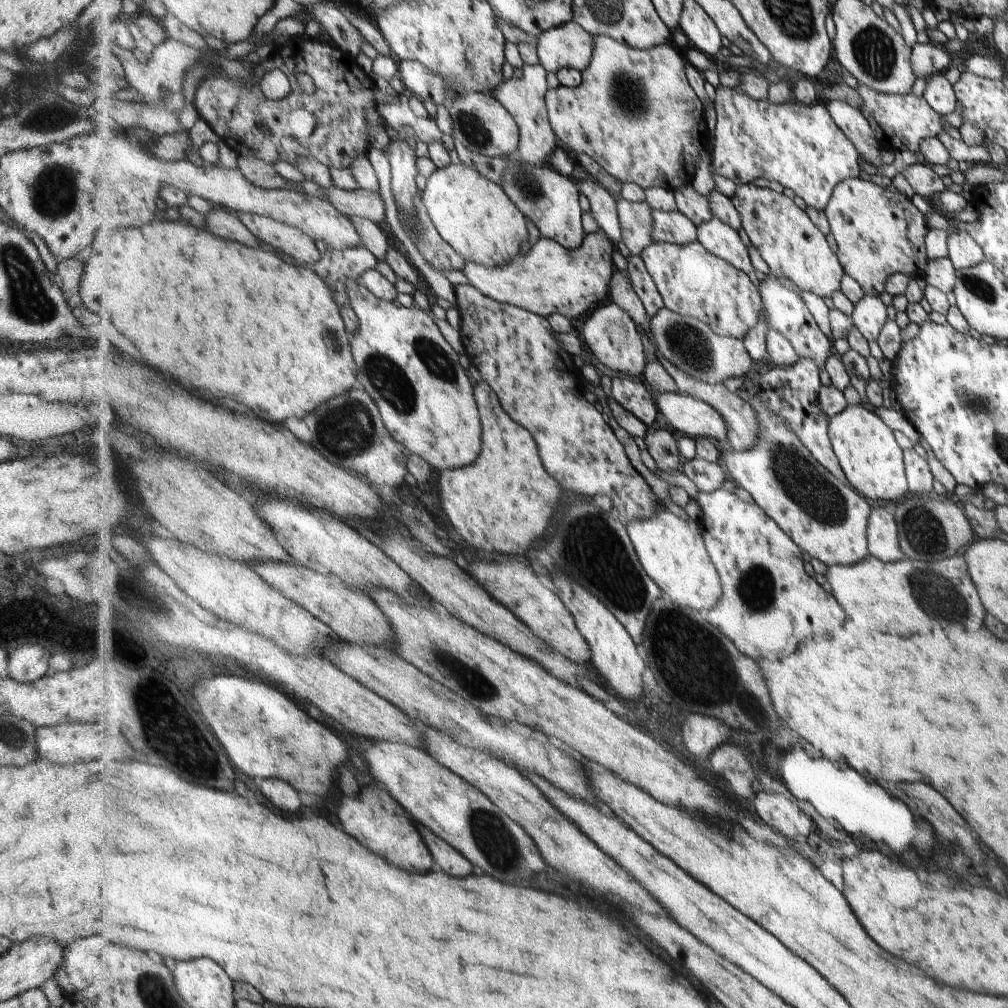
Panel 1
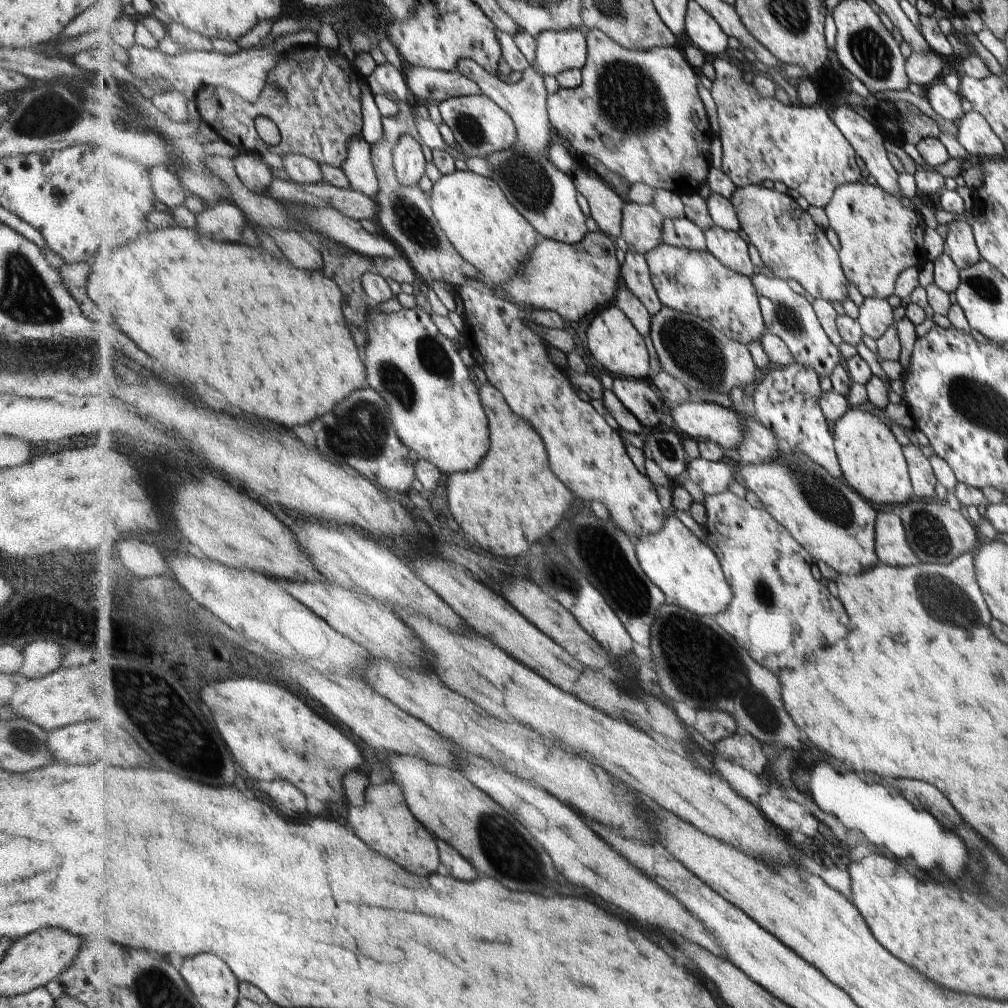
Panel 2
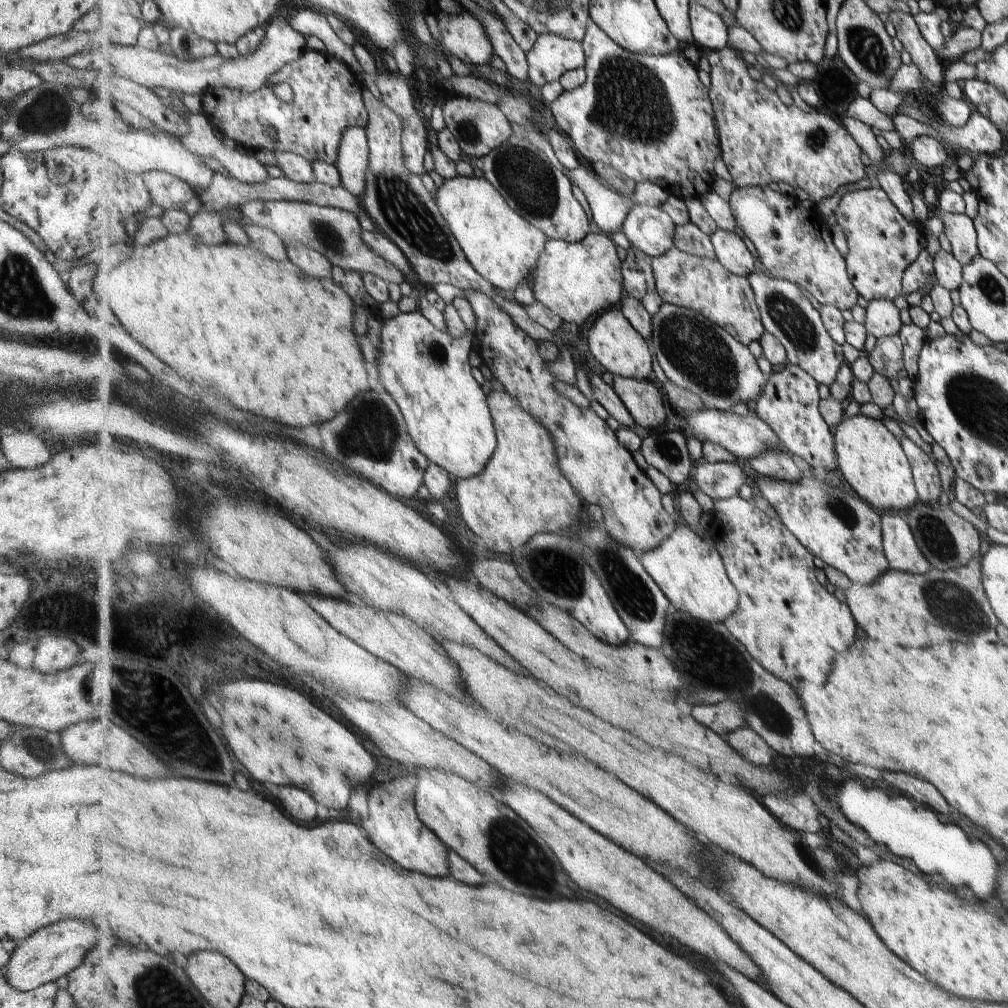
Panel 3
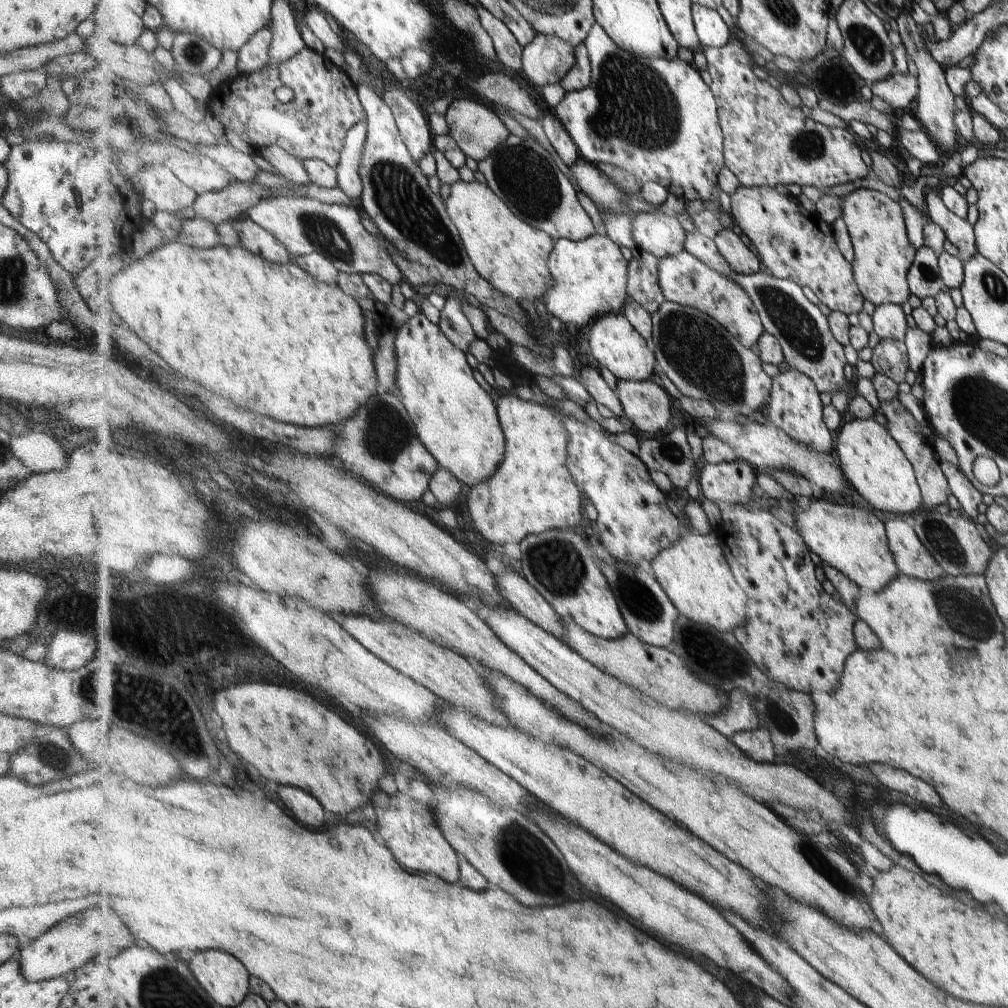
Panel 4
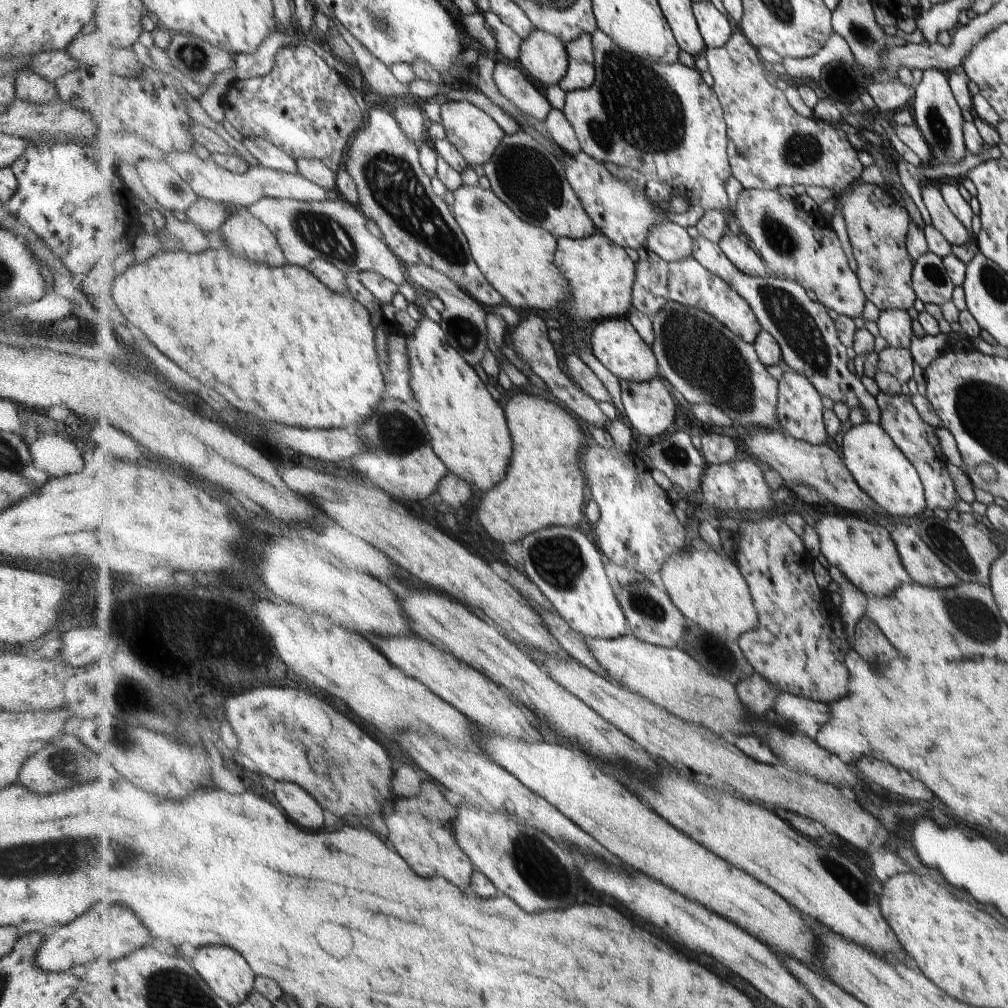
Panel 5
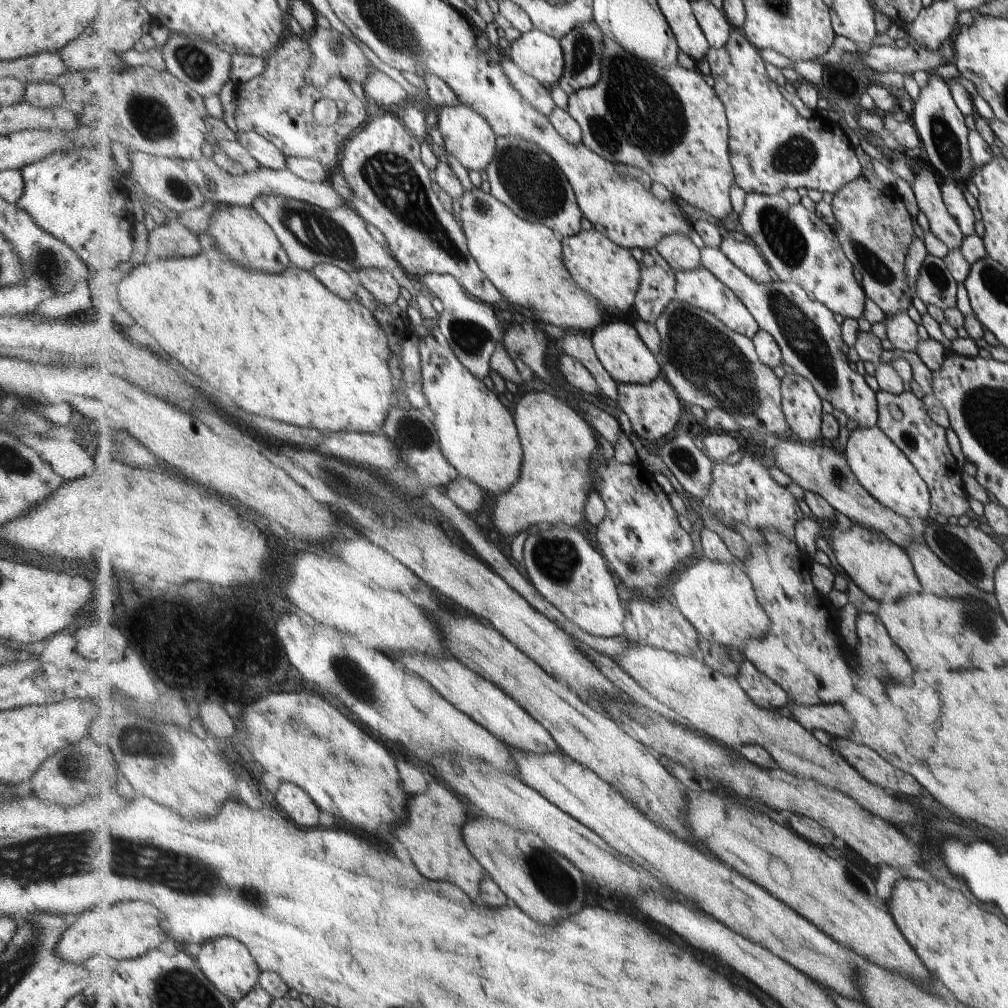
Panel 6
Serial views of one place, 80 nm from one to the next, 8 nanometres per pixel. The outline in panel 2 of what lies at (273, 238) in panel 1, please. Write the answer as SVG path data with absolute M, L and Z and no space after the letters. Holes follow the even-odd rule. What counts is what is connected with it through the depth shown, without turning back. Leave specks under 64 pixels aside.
M261 227L270 237L275 238L285 254L285 259L304 271L324 270L324 256L303 235L293 231L282 231Z

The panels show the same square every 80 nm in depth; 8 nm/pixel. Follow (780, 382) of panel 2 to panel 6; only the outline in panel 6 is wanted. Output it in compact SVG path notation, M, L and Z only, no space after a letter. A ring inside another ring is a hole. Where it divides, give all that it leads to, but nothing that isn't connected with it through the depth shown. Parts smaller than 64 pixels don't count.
M793 373L782 379L783 410L798 440L822 438L823 400L813 383Z

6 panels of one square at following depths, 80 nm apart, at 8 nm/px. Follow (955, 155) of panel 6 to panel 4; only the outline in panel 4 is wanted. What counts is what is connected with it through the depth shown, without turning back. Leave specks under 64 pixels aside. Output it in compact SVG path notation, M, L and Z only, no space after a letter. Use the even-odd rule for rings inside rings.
M902 12L900 17L896 19L898 24L901 41L910 58L914 60L914 64L918 69L918 95L916 98L916 116L915 119L921 128L925 128L936 142L941 151L956 151L957 134L953 115L956 111L954 96L949 90L944 79L944 68L929 54L926 49L926 40L921 38L919 34L919 26L913 20L908 12Z

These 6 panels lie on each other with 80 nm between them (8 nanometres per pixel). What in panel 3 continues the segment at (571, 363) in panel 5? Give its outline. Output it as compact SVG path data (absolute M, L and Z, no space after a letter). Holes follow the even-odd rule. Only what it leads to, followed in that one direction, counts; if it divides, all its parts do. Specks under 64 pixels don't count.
M592 375L589 382L596 400L609 412L610 416L615 418L622 426L631 429L636 422L629 409L623 404L617 391L598 375Z

